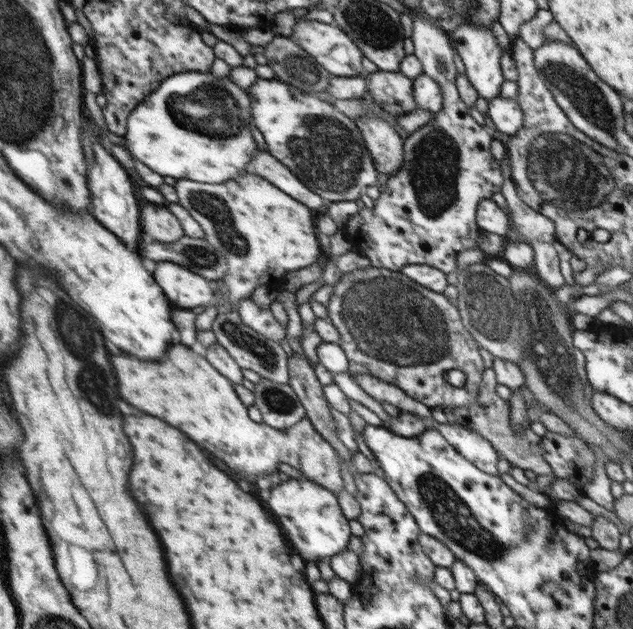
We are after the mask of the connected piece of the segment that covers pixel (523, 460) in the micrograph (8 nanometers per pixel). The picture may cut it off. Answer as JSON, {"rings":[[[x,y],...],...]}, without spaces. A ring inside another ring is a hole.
{"rings":[[[493,368],[484,370],[478,396],[465,407],[455,407],[451,411],[451,417],[455,423],[465,425],[465,427],[473,428],[478,431],[485,439],[488,439],[493,447],[498,451],[499,457],[508,459],[513,466],[522,470],[530,469],[537,475],[552,475],[554,471],[552,467],[545,461],[540,446],[542,437],[535,434],[531,428],[523,431],[515,431],[511,426],[511,413],[509,400],[503,399],[497,392],[498,385],[496,375]]]}

